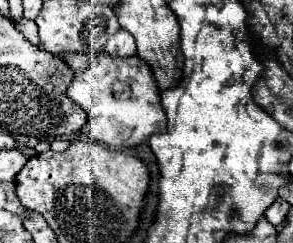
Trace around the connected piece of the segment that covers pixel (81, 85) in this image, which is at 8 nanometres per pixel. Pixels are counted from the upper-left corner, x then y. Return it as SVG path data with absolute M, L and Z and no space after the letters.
M103 48L97 50L89 66L75 74L67 96L87 112L83 134L107 146L131 148L167 128L167 116L159 100L159 86L153 70L137 54L129 56L129 60L117 60Z

